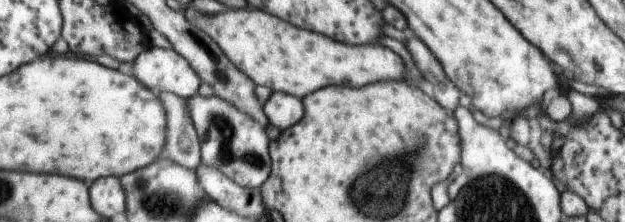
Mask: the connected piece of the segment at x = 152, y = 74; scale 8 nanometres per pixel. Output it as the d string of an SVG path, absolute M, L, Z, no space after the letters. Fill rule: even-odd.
M151 46L138 56L131 70L146 88L159 94L172 92L187 100L197 94L201 86L202 77L190 61L173 48Z

